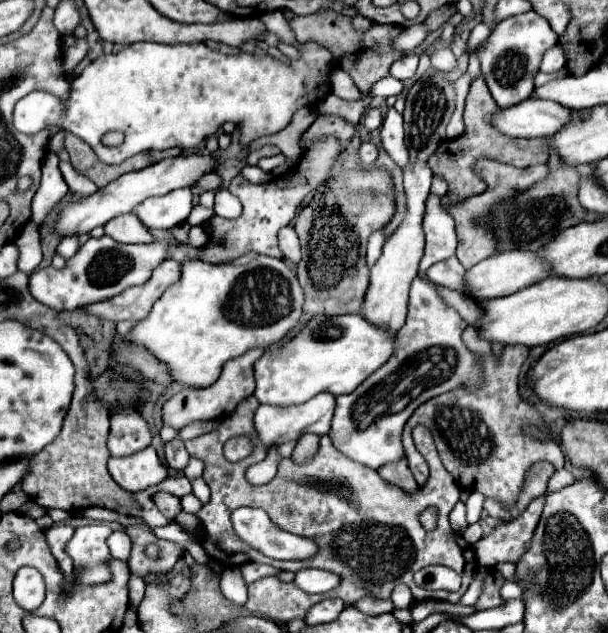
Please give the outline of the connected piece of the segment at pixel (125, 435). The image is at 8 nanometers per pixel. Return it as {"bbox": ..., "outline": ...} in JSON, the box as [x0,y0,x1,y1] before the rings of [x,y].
{"bbox":[107,403,151,457],"outline":[[[131,403],[111,407],[111,429],[107,449],[111,457],[133,455],[151,443],[151,433],[145,419]]]}

